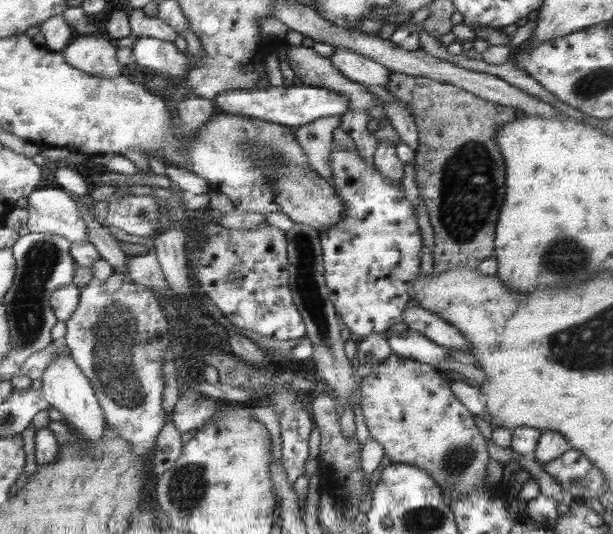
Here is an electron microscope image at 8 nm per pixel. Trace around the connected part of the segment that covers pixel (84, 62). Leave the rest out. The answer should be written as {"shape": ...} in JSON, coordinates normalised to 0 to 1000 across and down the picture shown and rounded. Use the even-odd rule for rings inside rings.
{"shape":[[[126,66],[108,90],[113,120],[160,144],[197,142],[199,127],[191,120],[191,90],[183,75],[145,66]]]}

